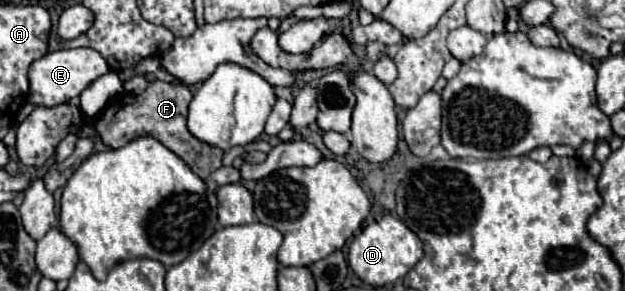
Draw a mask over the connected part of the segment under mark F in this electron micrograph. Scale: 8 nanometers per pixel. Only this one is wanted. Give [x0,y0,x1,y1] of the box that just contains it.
[95,81,223,179]

